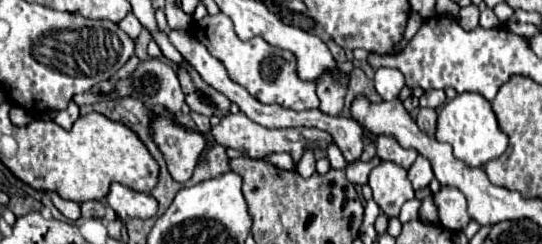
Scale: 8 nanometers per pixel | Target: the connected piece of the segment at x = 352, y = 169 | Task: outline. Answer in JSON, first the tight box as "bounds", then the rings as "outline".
{"bounds":[347,156,381,184],"outline":[[[375,156],[371,162],[361,162],[361,160],[349,162],[349,164],[347,164],[347,178],[349,178],[353,184],[357,184],[357,182],[359,182],[359,184],[365,184],[369,172],[371,172],[379,162],[381,162],[379,156]]]}

